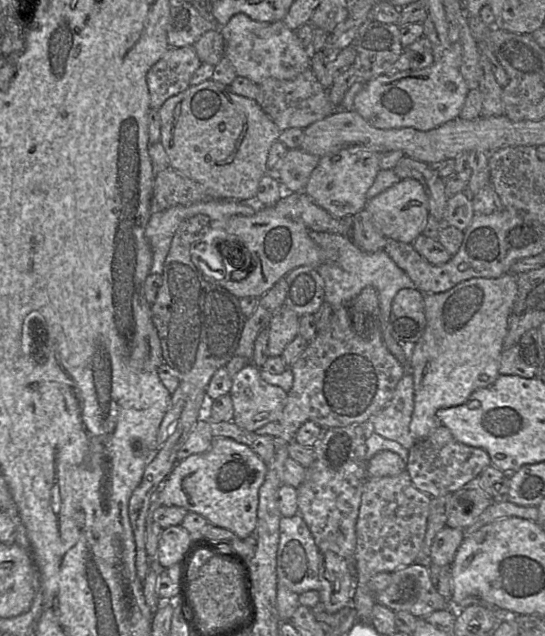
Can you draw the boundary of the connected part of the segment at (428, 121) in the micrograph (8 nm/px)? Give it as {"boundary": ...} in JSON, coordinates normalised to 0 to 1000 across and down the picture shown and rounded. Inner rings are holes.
{"boundary":[[[840,63],[802,97],[771,110],[701,116],[668,131],[650,156],[650,175],[695,203],[752,200],[787,206],[842,186],[861,138],[844,113],[848,69]]]}

